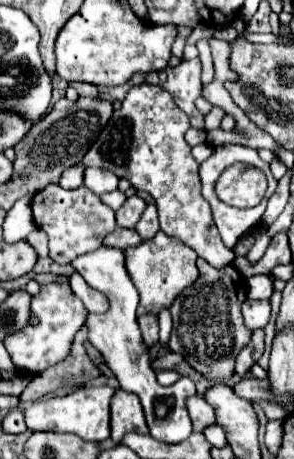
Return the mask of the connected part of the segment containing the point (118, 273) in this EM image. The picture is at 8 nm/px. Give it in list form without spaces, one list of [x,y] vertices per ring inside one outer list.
[[[99,247],[97,251],[79,255],[79,259],[75,259],[71,265],[85,277],[85,281],[93,289],[103,291],[111,301],[111,311],[107,311],[103,315],[89,315],[85,321],[85,325],[89,327],[91,345],[103,355],[105,363],[117,377],[121,389],[139,395],[151,435],[163,443],[185,441],[193,433],[191,417],[187,411],[187,399],[191,395],[195,395],[195,383],[187,377],[181,377],[171,387],[163,387],[157,383],[155,373],[151,371],[151,365],[149,365],[149,355],[145,355],[147,351],[145,351],[143,337],[141,337],[137,317],[135,317],[137,305],[139,305],[139,293],[135,291],[127,271],[125,271],[123,251],[115,249],[115,247]]]

